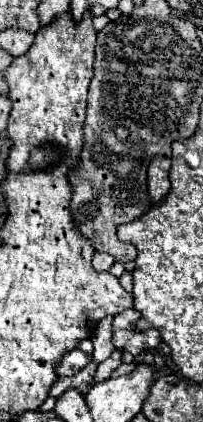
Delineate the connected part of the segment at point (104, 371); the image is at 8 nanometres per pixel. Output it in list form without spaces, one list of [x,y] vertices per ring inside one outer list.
[[[115,349],[115,351],[111,353],[111,357],[99,365],[97,375],[95,375],[95,381],[109,379],[109,377],[111,377],[111,373],[113,373],[119,365],[121,365],[121,351],[119,351],[119,349]]]

